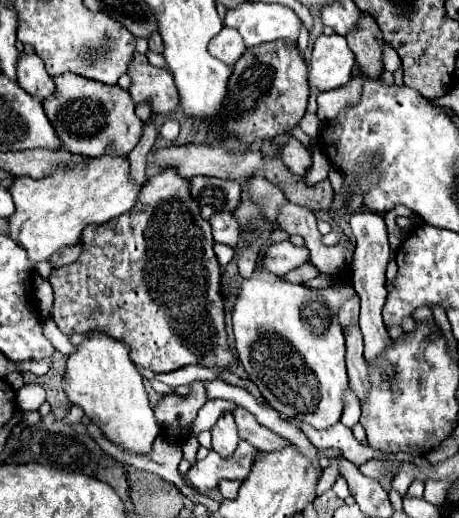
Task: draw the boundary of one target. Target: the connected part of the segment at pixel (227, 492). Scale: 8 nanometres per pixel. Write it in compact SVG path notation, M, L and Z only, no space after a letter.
M220 481L220 493L224 499L236 499L238 497L238 487L240 481Z

